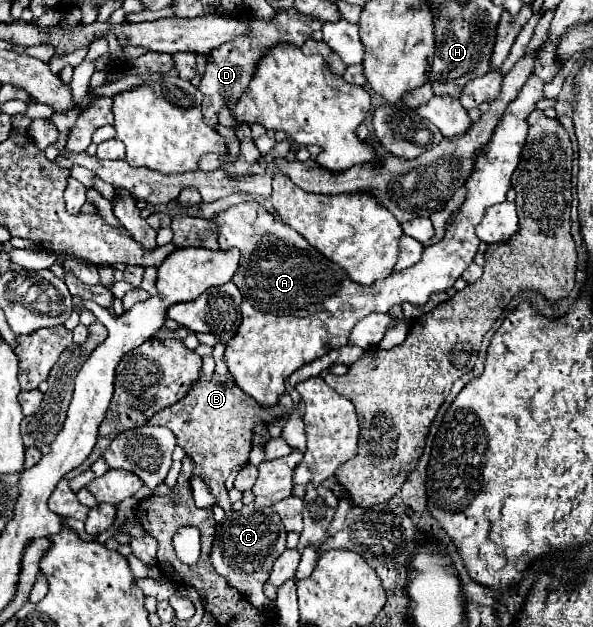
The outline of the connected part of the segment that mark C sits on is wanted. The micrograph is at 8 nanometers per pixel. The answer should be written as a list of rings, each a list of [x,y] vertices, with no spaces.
[[[253,503],[243,505],[241,511],[231,511],[223,517],[223,521],[215,529],[215,541],[211,549],[211,565],[213,569],[227,579],[231,587],[235,587],[247,601],[257,609],[271,609],[273,601],[263,595],[263,585],[271,573],[271,565],[285,551],[287,529],[281,523],[281,517],[273,511],[273,507],[255,509]]]

